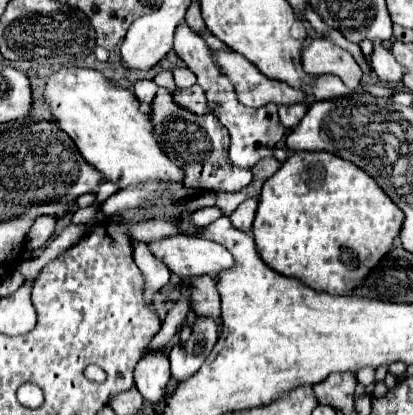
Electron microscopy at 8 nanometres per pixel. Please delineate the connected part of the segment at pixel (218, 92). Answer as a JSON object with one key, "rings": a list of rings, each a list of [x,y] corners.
{"rings":[[[185,21],[176,29],[173,48],[175,54],[185,62],[185,66],[197,76],[197,84],[203,88],[207,96],[209,110],[227,128],[231,136],[231,148],[229,148],[231,162],[237,164],[239,168],[253,168],[259,160],[273,156],[277,142],[285,136],[285,126],[277,116],[277,106],[267,104],[265,108],[247,108],[241,102],[237,102],[237,96],[233,92],[233,86],[229,84],[229,78],[221,76],[221,70],[213,64],[213,52],[205,44],[205,40],[197,36]]]}

